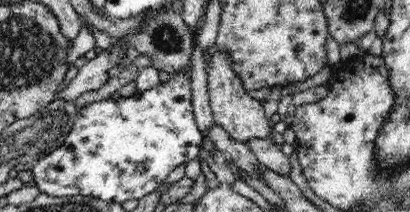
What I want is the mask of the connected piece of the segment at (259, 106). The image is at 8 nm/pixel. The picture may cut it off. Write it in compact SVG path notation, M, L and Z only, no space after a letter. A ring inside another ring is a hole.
M220 51L214 53L214 59L208 71L207 86L214 121L230 135L232 141L247 145L252 139L272 137L273 124L270 119L266 118L263 102L257 101L246 92L247 89L242 85L240 77L233 71L225 53L220 53Z

